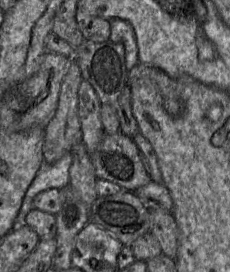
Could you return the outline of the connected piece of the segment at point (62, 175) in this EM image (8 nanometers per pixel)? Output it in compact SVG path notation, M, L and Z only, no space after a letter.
M68 152L55 163L41 167L24 195L17 225L24 223L25 216L33 209L33 199L38 193L52 188L61 190L69 185L72 161L72 153Z

